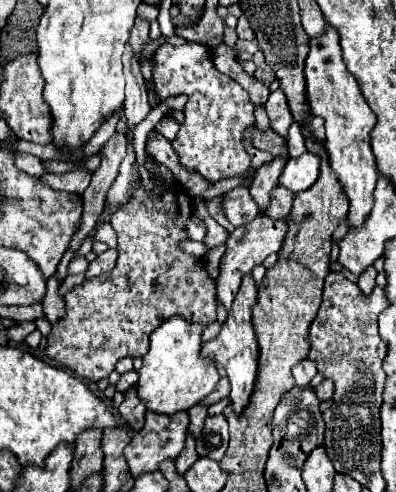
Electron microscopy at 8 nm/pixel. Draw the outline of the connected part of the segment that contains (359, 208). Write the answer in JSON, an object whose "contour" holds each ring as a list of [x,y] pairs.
{"contour":[[[326,26],[326,32],[318,38],[310,38],[310,54],[306,58],[306,94],[314,116],[326,120],[326,152],[330,166],[338,174],[340,184],[350,200],[350,228],[364,222],[364,216],[372,210],[372,192],[376,186],[376,162],[370,148],[370,132],[376,124],[376,114],[366,104],[356,78],[350,74],[342,60],[342,48],[338,30]]]}

